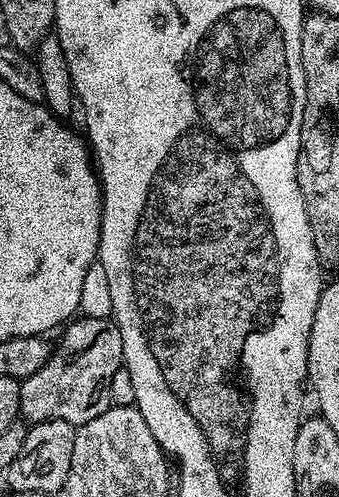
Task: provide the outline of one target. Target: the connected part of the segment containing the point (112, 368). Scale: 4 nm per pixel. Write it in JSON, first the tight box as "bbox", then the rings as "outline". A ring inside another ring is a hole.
{"bbox":[20,316,122,426],"outline":[[[79,316],[61,330],[62,338],[53,346],[50,357],[36,375],[20,382],[20,414],[30,425],[60,419],[72,426],[96,419],[110,408],[112,379],[122,367],[122,340],[118,326],[110,317]]]}

